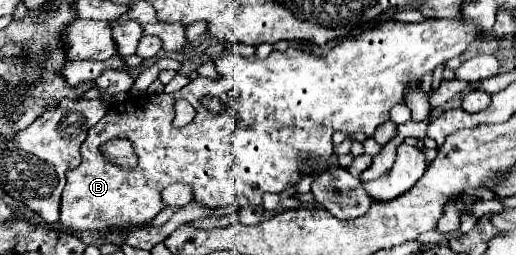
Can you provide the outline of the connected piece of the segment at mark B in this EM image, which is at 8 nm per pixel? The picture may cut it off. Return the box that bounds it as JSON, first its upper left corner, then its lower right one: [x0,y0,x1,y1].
[60,19,472,231]

